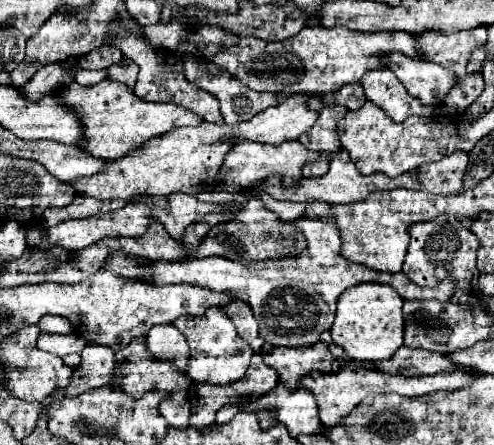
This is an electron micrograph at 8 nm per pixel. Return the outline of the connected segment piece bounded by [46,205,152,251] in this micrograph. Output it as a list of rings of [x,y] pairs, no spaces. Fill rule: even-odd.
[[[130,205],[130,207],[124,207],[114,213],[94,215],[88,219],[70,219],[70,221],[58,223],[54,227],[48,227],[46,241],[48,241],[48,245],[58,245],[58,247],[66,247],[68,251],[74,251],[74,249],[84,249],[104,237],[140,237],[146,233],[146,227],[150,223],[152,223],[152,219],[148,217],[148,211],[144,205]]]

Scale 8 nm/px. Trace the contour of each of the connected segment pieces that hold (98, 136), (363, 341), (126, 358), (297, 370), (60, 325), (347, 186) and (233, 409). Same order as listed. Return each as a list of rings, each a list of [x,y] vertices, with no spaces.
[[[104,79],[96,85],[78,85],[72,83],[68,89],[62,91],[62,101],[72,107],[76,113],[80,113],[84,135],[88,145],[84,147],[90,151],[90,155],[100,159],[122,159],[128,153],[136,151],[144,143],[148,143],[154,137],[160,137],[176,127],[184,125],[200,125],[204,119],[194,115],[192,111],[186,111],[184,107],[178,107],[174,103],[152,103],[142,101],[134,95],[130,87],[118,81]]]
[[[360,283],[346,289],[336,301],[336,319],[330,329],[332,341],[340,345],[350,359],[358,361],[382,361],[390,359],[394,351],[402,345],[404,317],[402,317],[402,297],[390,285]]]
[[[134,339],[130,347],[116,351],[116,371],[114,371],[114,387],[122,387],[130,397],[138,399],[146,391],[162,389],[162,391],[186,391],[190,379],[186,375],[178,375],[170,371],[170,367],[162,367],[162,363],[150,363],[146,359],[146,341]]]
[[[317,341],[314,347],[272,347],[264,355],[264,363],[278,371],[280,383],[296,391],[298,383],[306,377],[306,373],[318,370],[322,372],[338,371],[340,363],[330,353],[328,346],[322,341]]]
[[[42,317],[40,323],[38,323],[40,331],[46,331],[46,333],[60,333],[60,335],[68,335],[72,333],[74,329],[70,327],[70,321],[64,319],[64,317]]]
[[[342,151],[338,157],[334,157],[330,161],[330,171],[322,177],[310,177],[310,179],[302,179],[302,187],[292,187],[290,191],[282,191],[282,187],[278,187],[278,179],[270,179],[270,183],[262,183],[262,187],[256,187],[256,191],[266,191],[270,193],[274,199],[280,201],[324,201],[324,203],[352,203],[352,201],[362,201],[366,199],[370,193],[374,191],[392,191],[396,189],[398,183],[392,181],[388,175],[384,173],[374,173],[374,175],[362,175],[354,163],[350,161],[350,157],[346,155],[346,151]]]
[[[226,403],[218,413],[216,413],[216,423],[228,423],[236,413],[240,413],[240,405],[236,403]]]

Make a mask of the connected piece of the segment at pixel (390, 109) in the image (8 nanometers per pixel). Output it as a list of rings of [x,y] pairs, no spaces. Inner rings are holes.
[[[378,69],[378,71],[368,71],[360,79],[366,99],[370,99],[374,105],[378,105],[390,119],[394,121],[404,121],[410,115],[420,115],[420,117],[430,117],[432,115],[432,105],[426,107],[418,103],[408,91],[402,87],[402,83],[396,79],[396,75],[390,69]]]

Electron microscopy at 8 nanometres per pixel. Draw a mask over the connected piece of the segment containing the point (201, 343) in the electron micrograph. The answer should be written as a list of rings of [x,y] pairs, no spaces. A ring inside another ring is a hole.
[[[212,307],[202,317],[186,315],[186,317],[178,319],[174,325],[182,331],[182,335],[186,335],[188,345],[190,345],[192,361],[190,361],[190,367],[186,369],[186,373],[192,381],[224,387],[224,385],[230,385],[244,377],[254,351],[250,349],[250,345],[244,339],[238,337],[234,323],[220,307]]]

